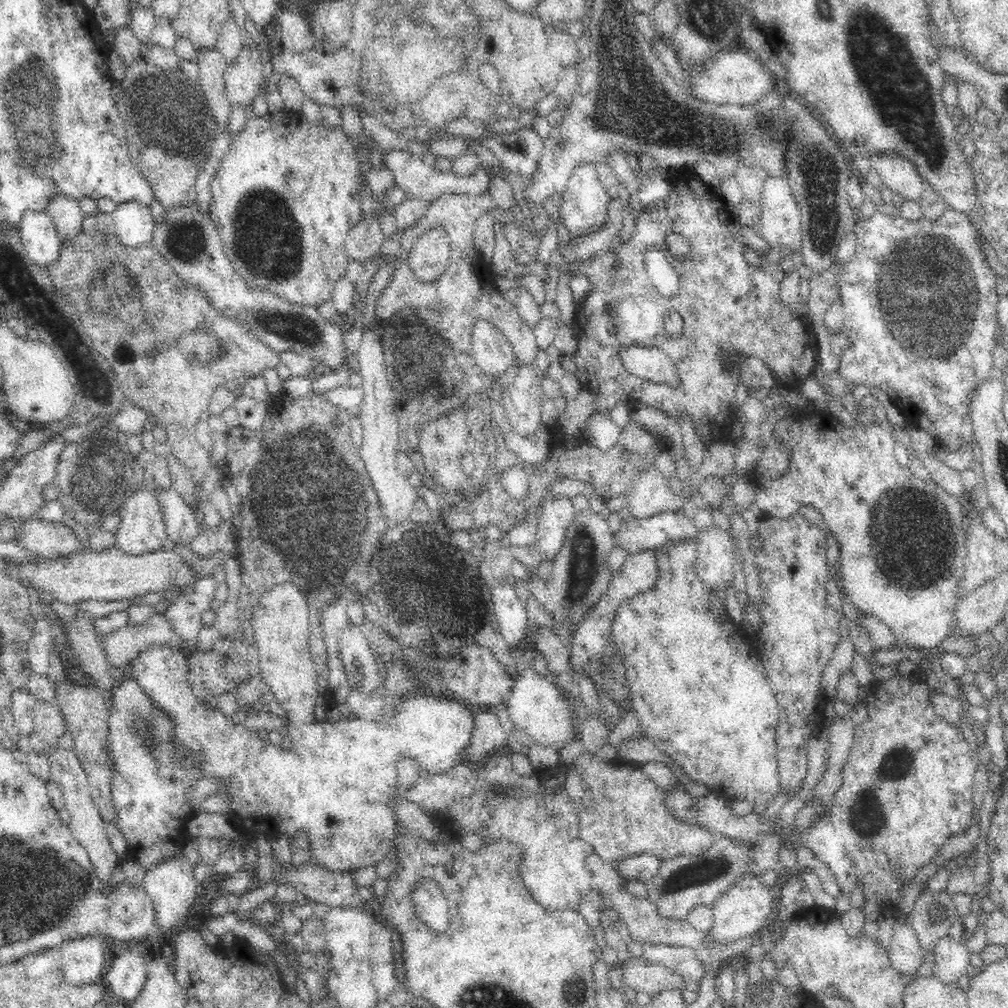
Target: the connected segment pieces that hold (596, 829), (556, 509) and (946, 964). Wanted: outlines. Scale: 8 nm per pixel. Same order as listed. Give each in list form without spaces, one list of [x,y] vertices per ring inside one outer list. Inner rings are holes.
[[[583,751],[574,760],[574,764],[584,788],[582,808],[579,809],[578,837],[592,845],[594,852],[612,867],[618,868],[622,862],[626,862],[627,858],[644,853],[658,855],[662,861],[686,855],[699,855],[708,850],[708,847],[712,846],[715,841],[716,836],[704,827],[680,823],[674,817],[670,817],[664,807],[666,788],[660,788],[656,785],[642,771],[641,767],[635,765],[614,766],[614,764]]]
[[[566,496],[549,498],[540,506],[540,524],[534,545],[540,553],[541,560],[553,562],[565,542],[567,530],[574,521],[576,510],[572,500]]]
[[[943,937],[933,950],[933,975],[944,984],[954,984],[966,974],[968,965],[975,962],[965,948],[964,940],[958,942]]]

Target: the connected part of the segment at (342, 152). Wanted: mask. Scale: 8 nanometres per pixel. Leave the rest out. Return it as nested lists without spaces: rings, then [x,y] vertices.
[[[277,110],[268,113],[263,117],[250,115],[245,122],[240,133],[232,137],[228,152],[223,156],[222,162],[216,171],[216,176],[210,182],[211,201],[209,202],[209,217],[214,221],[216,230],[222,239],[222,249],[226,257],[230,259],[232,268],[252,289],[268,291],[278,298],[298,303],[301,305],[310,305],[320,307],[327,300],[330,300],[335,284],[340,278],[343,278],[348,268],[350,258],[345,249],[345,240],[353,226],[356,226],[361,220],[361,187],[358,183],[358,174],[360,174],[360,160],[358,160],[358,148],[366,146],[367,135],[362,134],[350,138],[342,130],[341,124],[336,127],[330,127],[323,123],[307,123],[302,115],[296,111]]]

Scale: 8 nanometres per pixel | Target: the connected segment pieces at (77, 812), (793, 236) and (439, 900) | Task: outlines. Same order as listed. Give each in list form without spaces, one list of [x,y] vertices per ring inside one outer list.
[[[58,746],[57,750],[54,750],[48,758],[51,762],[50,780],[54,781],[66,796],[65,808],[71,816],[68,825],[72,829],[74,837],[87,850],[92,867],[94,867],[94,873],[106,885],[111,882],[111,874],[116,870],[116,860],[118,860],[118,857],[122,858],[123,856],[118,856],[110,845],[104,822],[91,797],[91,786],[89,785],[87,774],[82,768],[75,748],[73,750],[65,750],[63,747]]]
[[[771,175],[763,184],[760,234],[771,246],[798,251],[801,244],[801,210],[784,176]]]
[[[424,882],[418,886],[418,892],[412,896],[418,917],[437,932],[444,932],[450,926],[450,908],[446,895],[435,882]]]

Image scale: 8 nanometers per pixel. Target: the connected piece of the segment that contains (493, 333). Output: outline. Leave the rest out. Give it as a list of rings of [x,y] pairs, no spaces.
[[[476,318],[472,324],[470,340],[470,356],[476,358],[476,362],[484,362],[484,370],[488,370],[488,374],[504,376],[510,368],[520,366],[520,359],[512,351],[510,341],[491,322]]]

